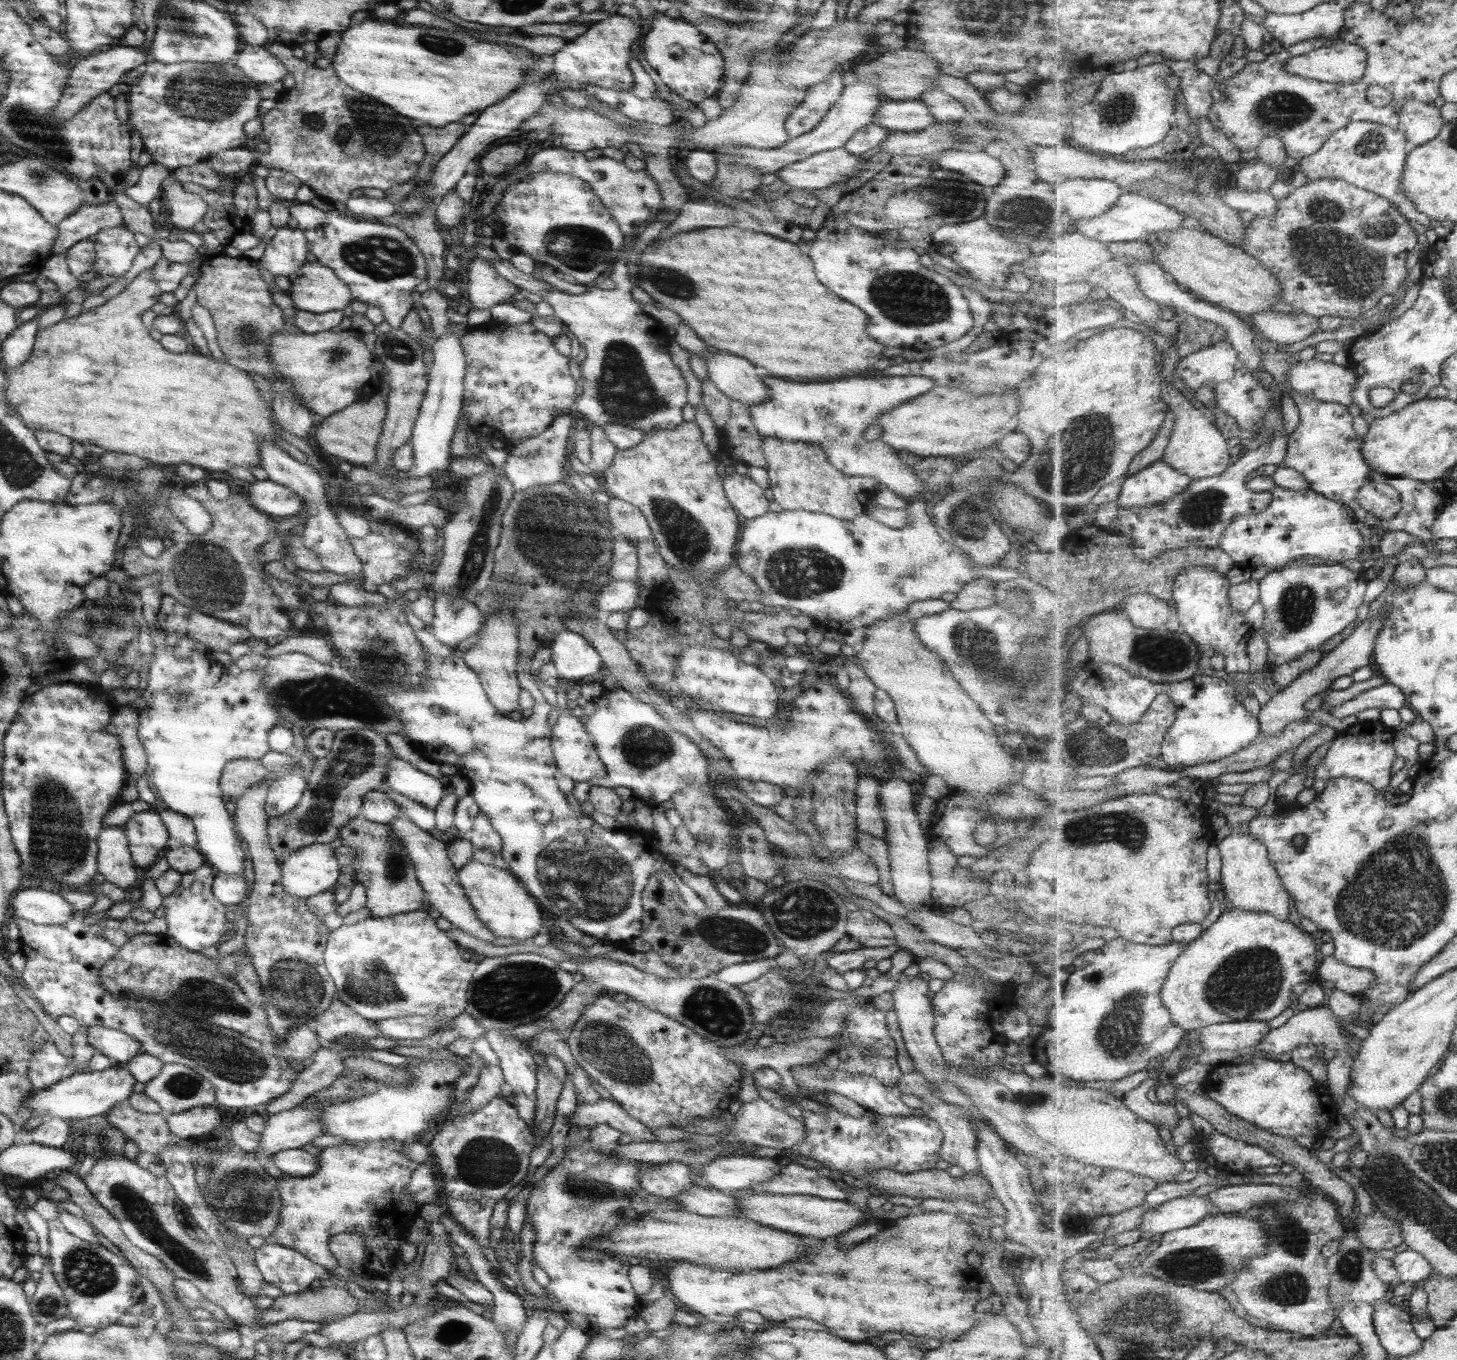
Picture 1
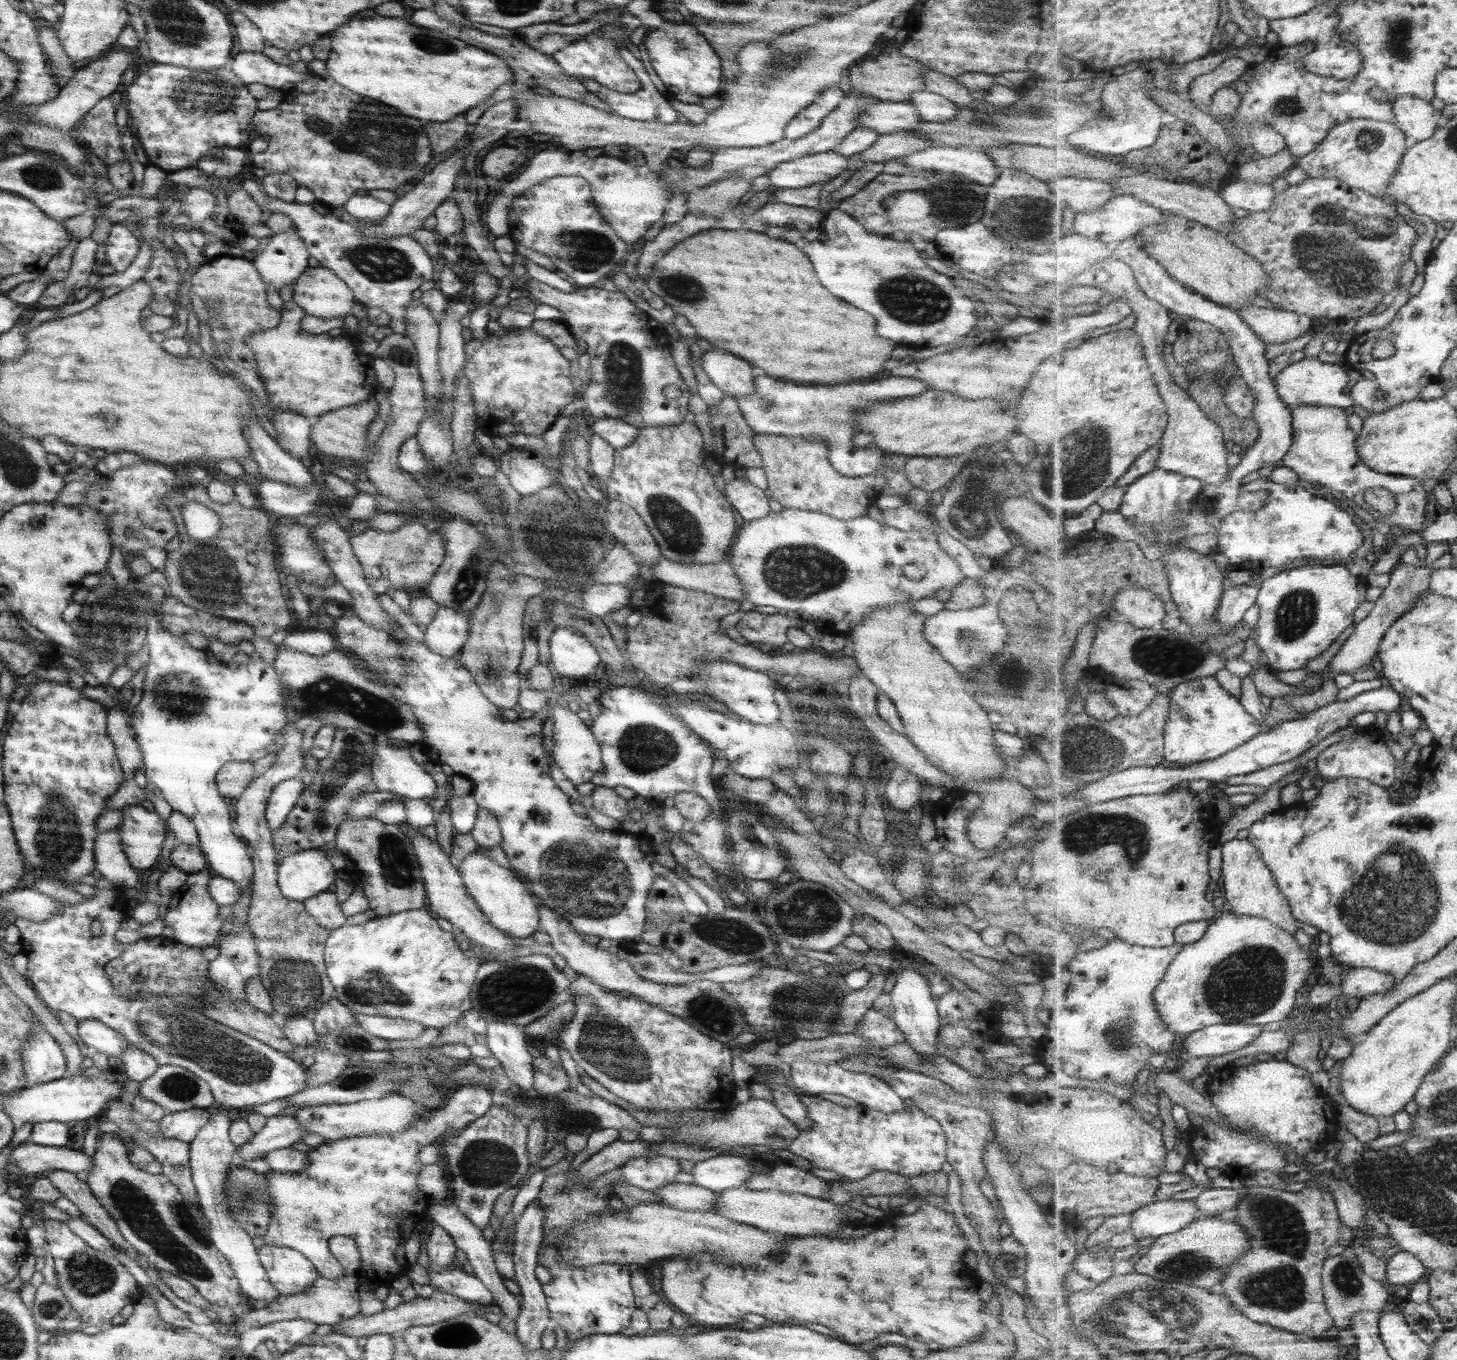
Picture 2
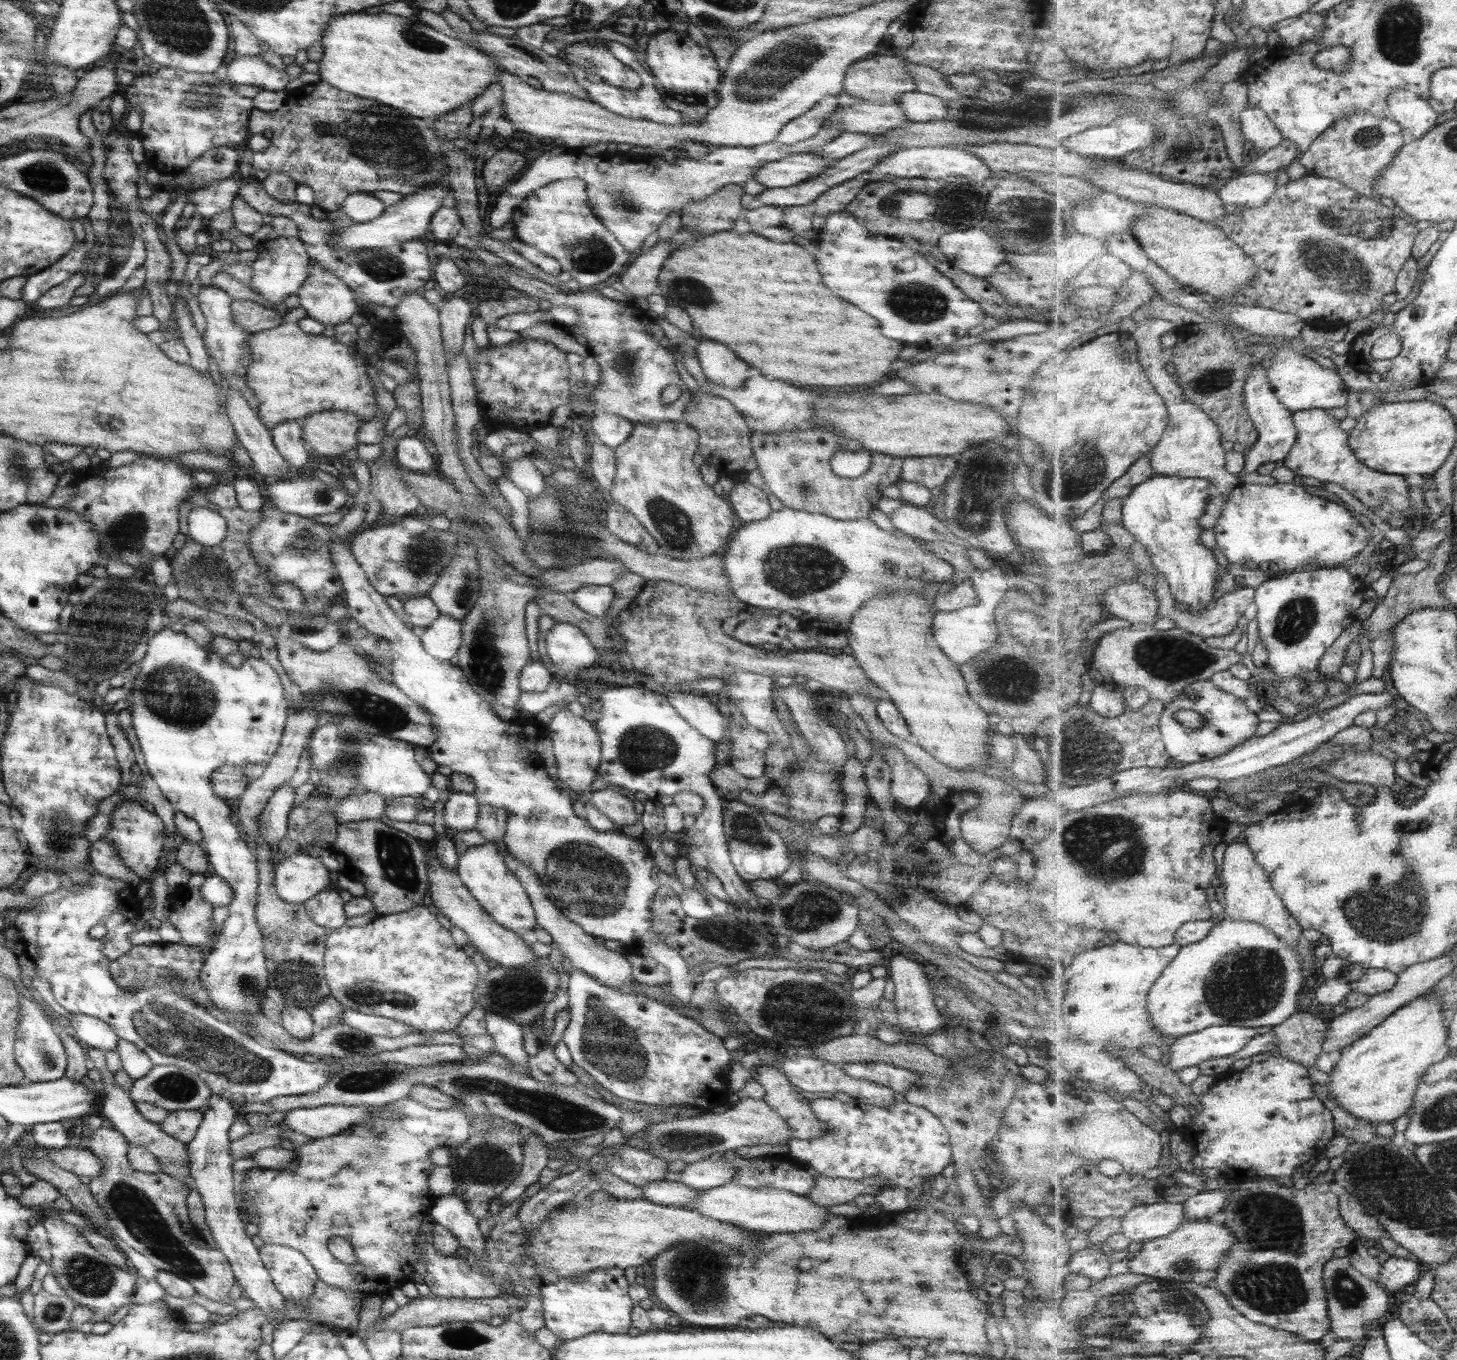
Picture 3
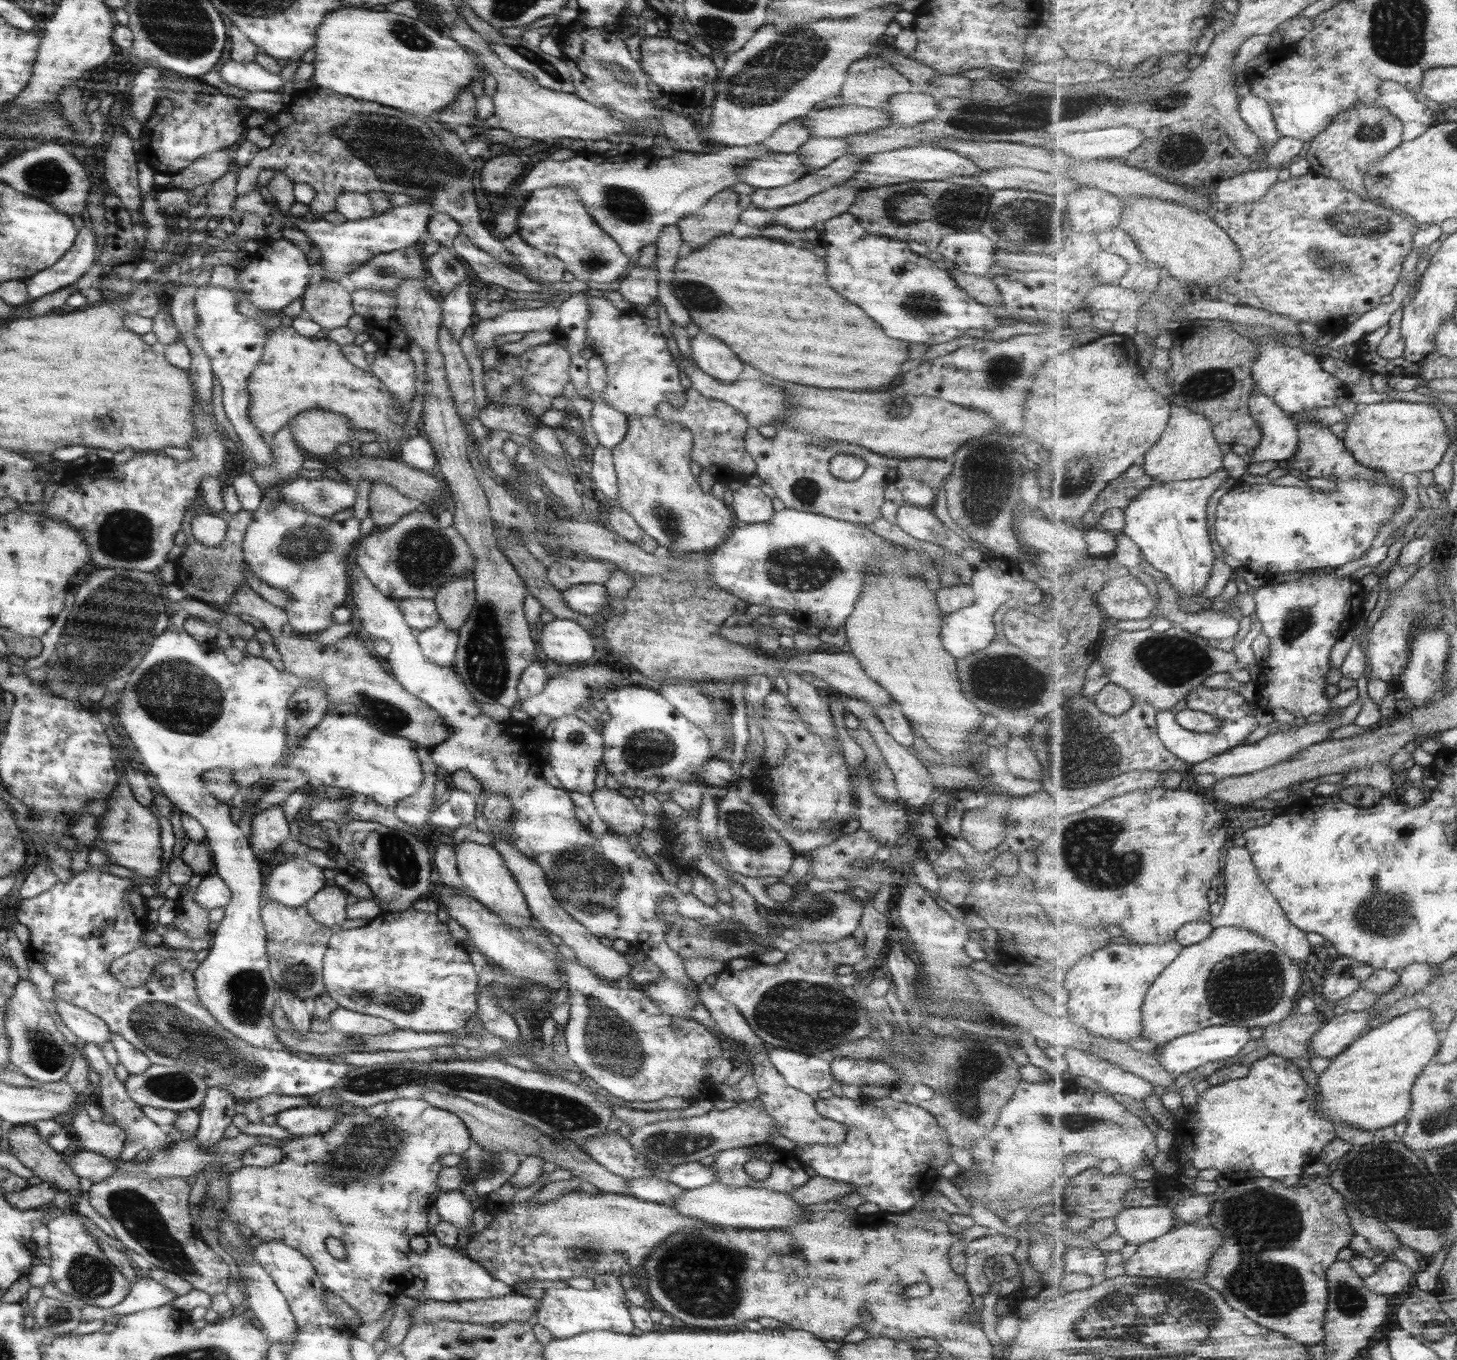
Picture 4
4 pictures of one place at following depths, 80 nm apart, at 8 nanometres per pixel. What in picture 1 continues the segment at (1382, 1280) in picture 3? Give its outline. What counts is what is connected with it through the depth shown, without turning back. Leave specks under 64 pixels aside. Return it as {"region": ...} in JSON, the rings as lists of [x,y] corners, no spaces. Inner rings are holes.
{"region":[[[1403,1247],[1393,1258],[1399,1271],[1401,1283],[1422,1285],[1435,1274],[1433,1265],[1424,1254],[1416,1250]]]}

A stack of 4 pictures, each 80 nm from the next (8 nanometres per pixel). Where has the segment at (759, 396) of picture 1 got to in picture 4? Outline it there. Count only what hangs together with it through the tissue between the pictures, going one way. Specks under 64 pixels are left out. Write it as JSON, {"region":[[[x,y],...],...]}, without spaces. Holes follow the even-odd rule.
{"region":[[[697,334],[690,338],[690,360],[693,364],[717,382],[729,384],[739,379],[743,362],[717,338],[707,334]]]}

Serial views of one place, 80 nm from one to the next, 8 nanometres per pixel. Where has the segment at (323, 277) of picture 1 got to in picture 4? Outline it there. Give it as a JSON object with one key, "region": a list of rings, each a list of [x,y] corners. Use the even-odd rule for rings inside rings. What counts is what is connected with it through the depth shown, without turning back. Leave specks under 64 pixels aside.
{"region":[[[319,279],[317,282],[308,283],[301,293],[301,304],[304,316],[315,322],[321,329],[333,330],[346,326],[347,319],[354,314],[349,292],[345,283],[329,279]]]}

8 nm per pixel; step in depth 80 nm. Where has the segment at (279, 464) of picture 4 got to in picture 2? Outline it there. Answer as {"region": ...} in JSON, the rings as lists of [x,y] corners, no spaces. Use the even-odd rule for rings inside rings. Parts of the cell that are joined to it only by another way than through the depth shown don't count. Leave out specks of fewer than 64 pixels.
{"region":[[[277,410],[273,416],[273,428],[277,432],[275,442],[293,458],[301,460],[309,448],[311,425],[316,417],[306,417],[291,411]]]}

